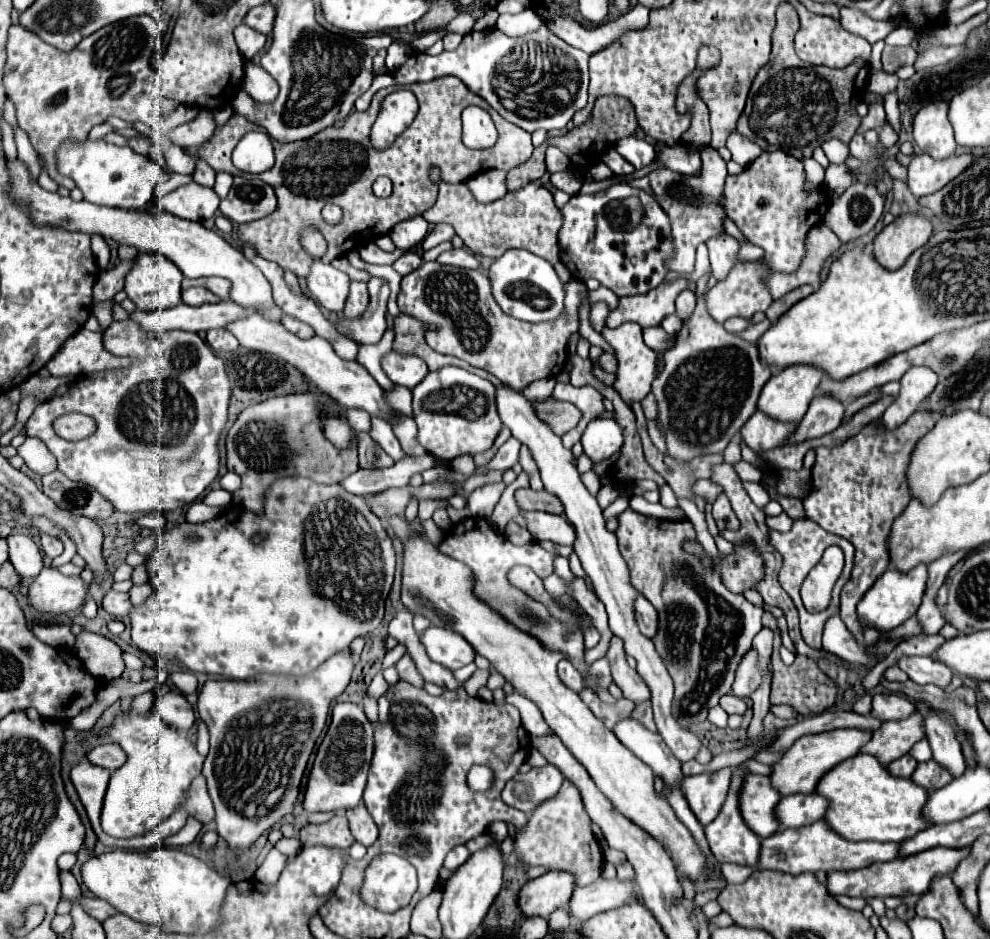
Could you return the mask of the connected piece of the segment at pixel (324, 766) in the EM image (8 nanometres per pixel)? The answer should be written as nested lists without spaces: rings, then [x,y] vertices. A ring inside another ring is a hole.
[[[336,703],[332,709],[332,721],[324,735],[324,741],[318,745],[314,765],[308,775],[302,809],[306,813],[316,813],[356,807],[362,801],[372,753],[374,753],[374,727],[366,719],[364,711],[354,703]]]

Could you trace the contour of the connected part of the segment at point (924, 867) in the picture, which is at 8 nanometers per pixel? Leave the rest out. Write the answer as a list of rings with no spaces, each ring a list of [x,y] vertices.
[[[934,847],[928,851],[922,851],[918,855],[902,857],[896,861],[886,861],[886,863],[872,863],[864,869],[856,871],[836,871],[836,873],[826,873],[828,875],[828,893],[832,895],[848,895],[848,897],[864,897],[864,899],[874,899],[874,897],[906,897],[906,895],[922,895],[928,891],[928,885],[932,877],[936,875],[946,875],[956,869],[960,859],[968,855],[970,849],[948,849],[948,847]]]

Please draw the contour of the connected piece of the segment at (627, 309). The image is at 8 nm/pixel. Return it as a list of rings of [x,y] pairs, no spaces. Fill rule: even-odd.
[[[674,279],[670,283],[660,283],[646,295],[620,297],[618,307],[606,317],[606,327],[620,327],[626,321],[638,323],[640,327],[656,327],[666,315],[674,313],[674,299],[684,289],[696,291],[696,283]]]

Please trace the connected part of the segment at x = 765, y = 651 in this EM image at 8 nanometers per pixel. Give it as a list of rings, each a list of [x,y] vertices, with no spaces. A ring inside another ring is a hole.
[[[764,627],[764,629],[754,637],[754,647],[756,647],[756,651],[762,655],[760,659],[764,659],[764,663],[770,663],[772,639],[774,639],[774,631],[768,629],[768,627]]]

